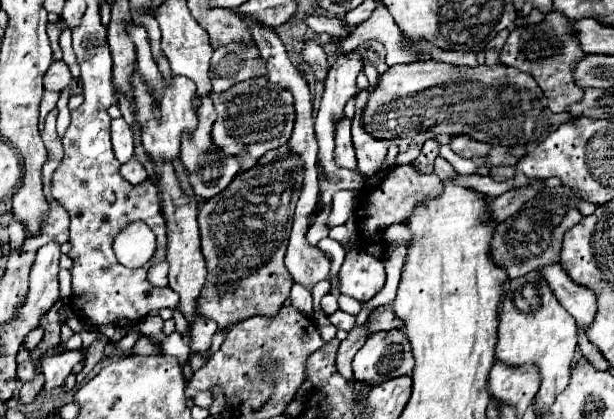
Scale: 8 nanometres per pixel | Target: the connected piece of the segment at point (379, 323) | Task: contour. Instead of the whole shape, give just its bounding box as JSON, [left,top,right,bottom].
[367,304,403,336]

